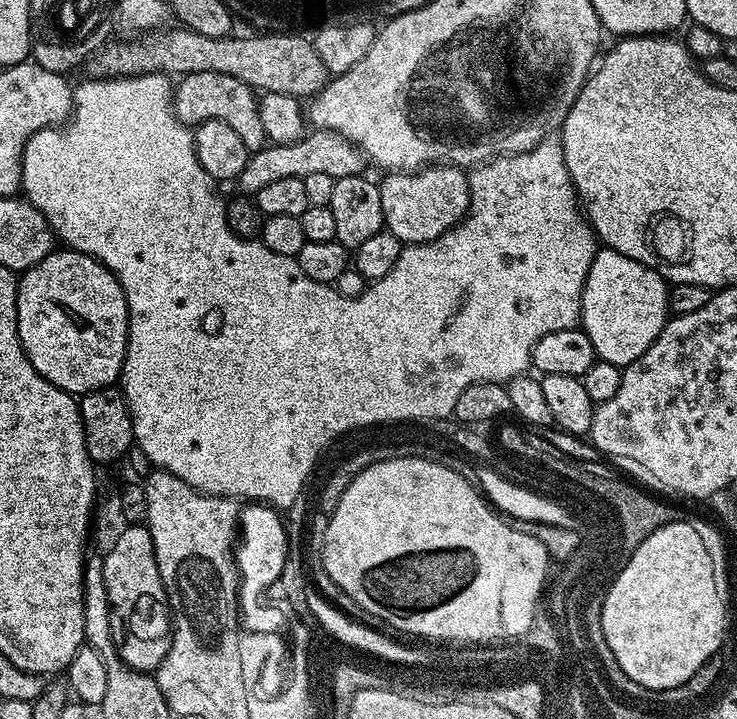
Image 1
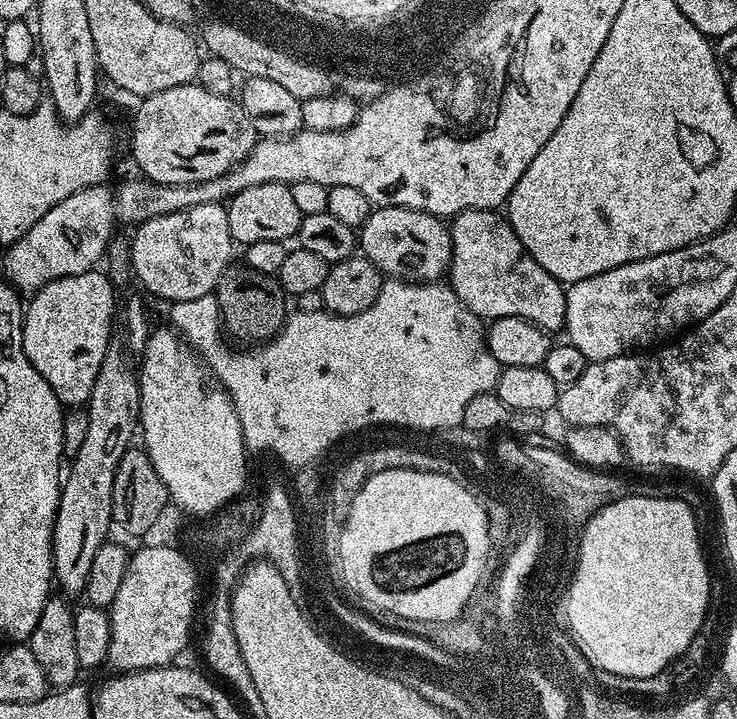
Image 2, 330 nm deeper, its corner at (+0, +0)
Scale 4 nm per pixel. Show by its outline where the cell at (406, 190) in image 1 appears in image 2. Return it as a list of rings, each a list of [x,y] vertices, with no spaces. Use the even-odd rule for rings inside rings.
[[[468,208],[451,217],[446,280],[463,304],[484,322],[513,316],[556,334],[568,319],[565,285],[534,262],[507,219],[490,208]]]

